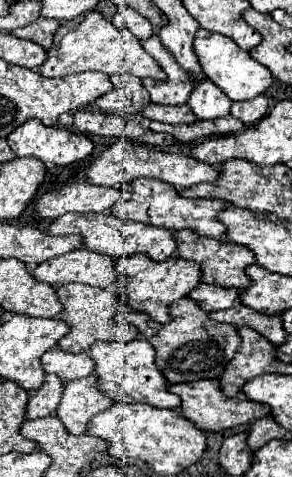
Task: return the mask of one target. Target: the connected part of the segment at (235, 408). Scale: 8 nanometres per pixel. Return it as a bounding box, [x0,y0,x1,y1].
[170,378,270,432]

